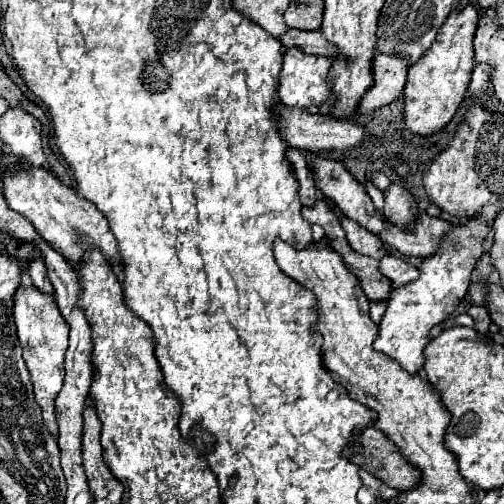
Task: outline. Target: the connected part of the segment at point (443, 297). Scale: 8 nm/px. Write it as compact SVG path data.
M479 212L469 216L467 222L453 226L453 230L445 234L445 240L439 244L437 252L421 262L419 278L401 288L391 290L387 300L389 306L383 314L383 320L379 322L379 334L373 342L375 350L397 360L399 366L409 374L419 374L425 362L423 348L431 340L431 328L445 322L465 300L473 268L477 266L483 254L483 240L487 238L487 234L487 218Z

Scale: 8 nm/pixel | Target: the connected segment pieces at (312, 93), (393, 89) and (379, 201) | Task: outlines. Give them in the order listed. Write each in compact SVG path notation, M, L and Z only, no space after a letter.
M287 50L283 54L283 66L277 80L277 100L289 108L307 108L321 106L329 100L329 84L325 78L329 76L329 66L333 64L331 56L313 56L301 54L301 50Z
M377 54L375 56L375 86L361 98L359 114L369 114L389 102L393 102L407 82L407 70L411 62L407 54Z
M367 180L365 188L367 188L367 194L371 196L371 200L373 200L375 208L381 212L381 210L383 210L383 192L381 192L381 190L371 182L371 180Z

